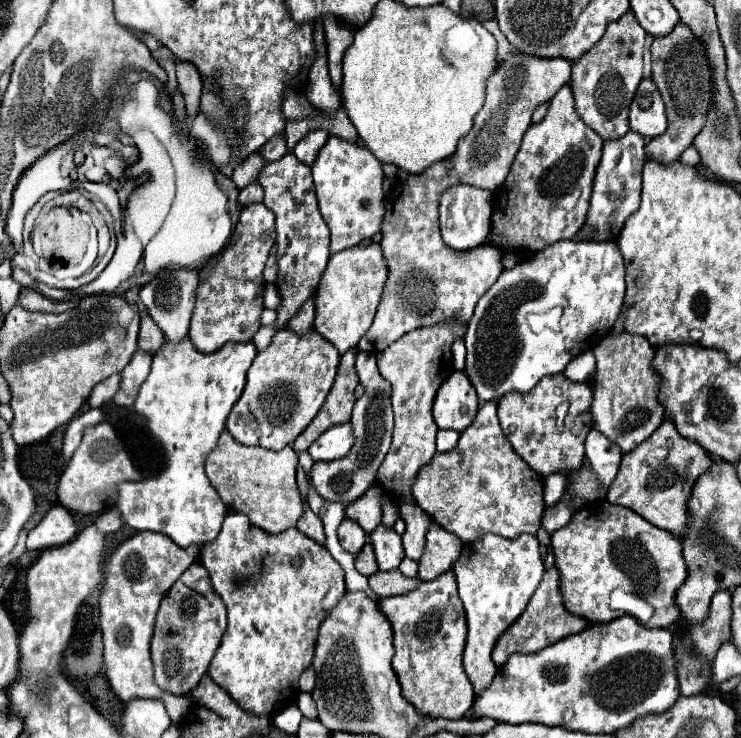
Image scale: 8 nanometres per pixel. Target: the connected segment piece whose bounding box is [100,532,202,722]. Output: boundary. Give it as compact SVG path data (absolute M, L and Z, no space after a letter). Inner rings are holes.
M138 532L116 548L104 568L104 586L100 594L100 628L104 636L104 672L108 676L108 682L122 702L136 698L162 700L172 722L184 720L190 710L190 698L168 694L156 686L150 660L150 640L154 634L160 600L178 580L178 576L198 560L200 550L202 546L180 548L160 532Z

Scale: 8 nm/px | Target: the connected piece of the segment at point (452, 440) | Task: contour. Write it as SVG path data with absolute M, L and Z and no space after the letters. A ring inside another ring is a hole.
M438 430L438 438L436 438L436 446L438 452L450 452L456 448L458 444L458 436L454 430Z

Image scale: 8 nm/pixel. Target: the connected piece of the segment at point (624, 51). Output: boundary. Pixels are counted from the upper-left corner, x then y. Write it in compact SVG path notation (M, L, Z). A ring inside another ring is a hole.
M632 10L620 20L608 24L604 36L580 60L572 62L572 76L568 86L574 94L574 106L586 126L590 126L602 140L616 140L624 136L628 126L628 108L632 96L642 80L642 50L646 30L638 24Z

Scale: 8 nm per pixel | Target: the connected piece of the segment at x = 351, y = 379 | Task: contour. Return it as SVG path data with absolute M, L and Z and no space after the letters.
M348 350L340 364L338 364L338 374L336 380L320 408L320 412L316 414L316 420L312 420L312 424L308 424L308 428L296 438L294 442L294 450L306 450L322 432L326 432L328 426L336 426L340 422L348 422L352 408L354 408L354 388L358 386L358 376L356 376L356 368L354 368L354 360L356 360L356 350Z

